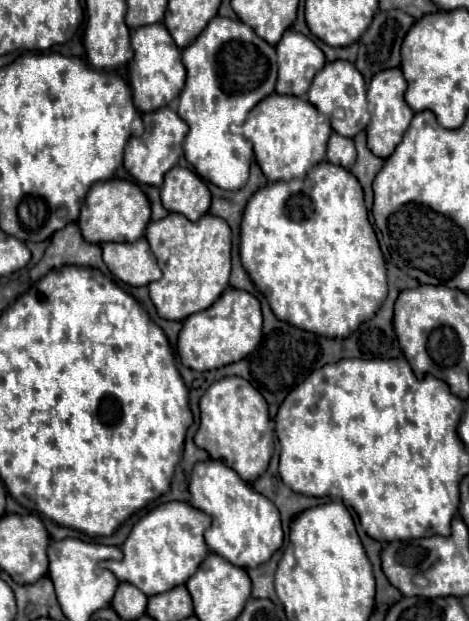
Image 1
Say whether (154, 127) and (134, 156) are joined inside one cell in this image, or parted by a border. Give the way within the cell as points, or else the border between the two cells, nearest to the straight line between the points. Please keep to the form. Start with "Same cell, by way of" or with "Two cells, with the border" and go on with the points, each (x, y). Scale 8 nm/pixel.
Same cell, by way of (135, 154)

